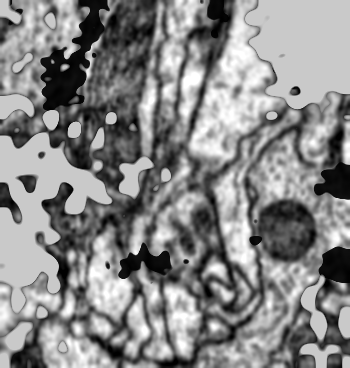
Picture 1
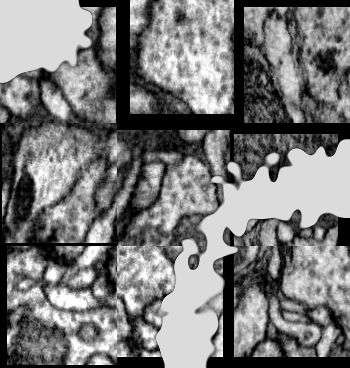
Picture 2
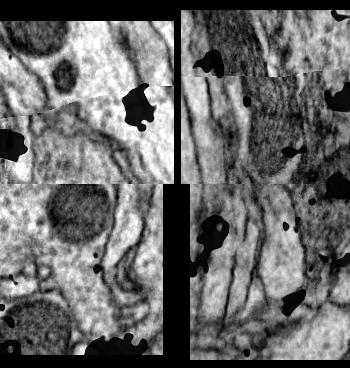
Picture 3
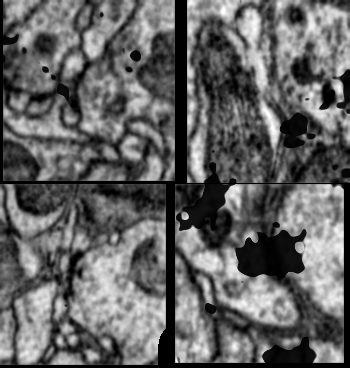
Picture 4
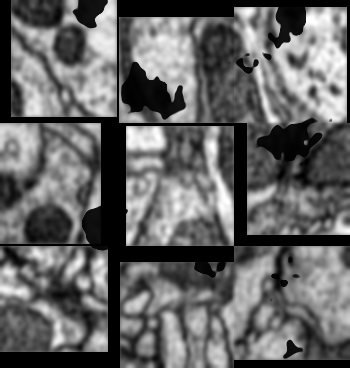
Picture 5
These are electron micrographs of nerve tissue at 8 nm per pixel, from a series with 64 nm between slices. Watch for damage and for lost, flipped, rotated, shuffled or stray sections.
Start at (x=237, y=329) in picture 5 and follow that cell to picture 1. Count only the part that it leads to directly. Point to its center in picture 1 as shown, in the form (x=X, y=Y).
(x=109, y=291)

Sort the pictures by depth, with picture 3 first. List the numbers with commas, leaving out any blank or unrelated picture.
3, 1, 5, 4, 2

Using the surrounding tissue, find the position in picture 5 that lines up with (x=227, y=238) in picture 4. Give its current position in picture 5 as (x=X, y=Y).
(x=85, y=49)

